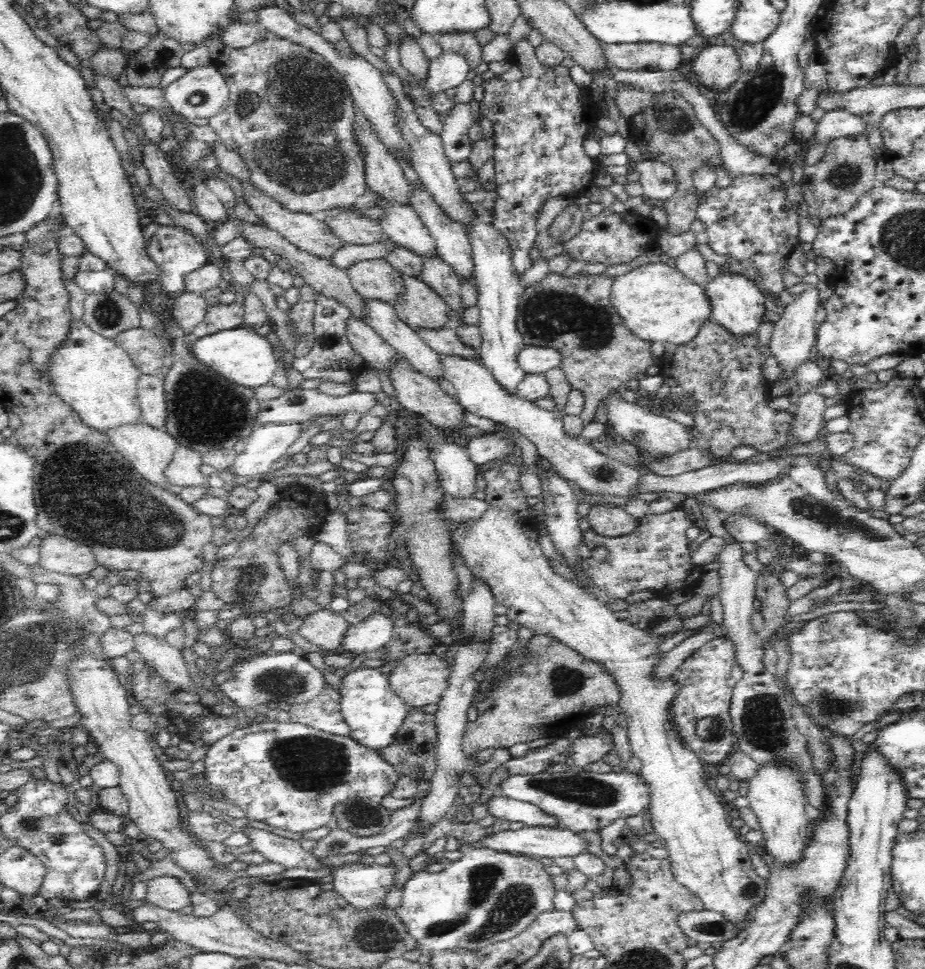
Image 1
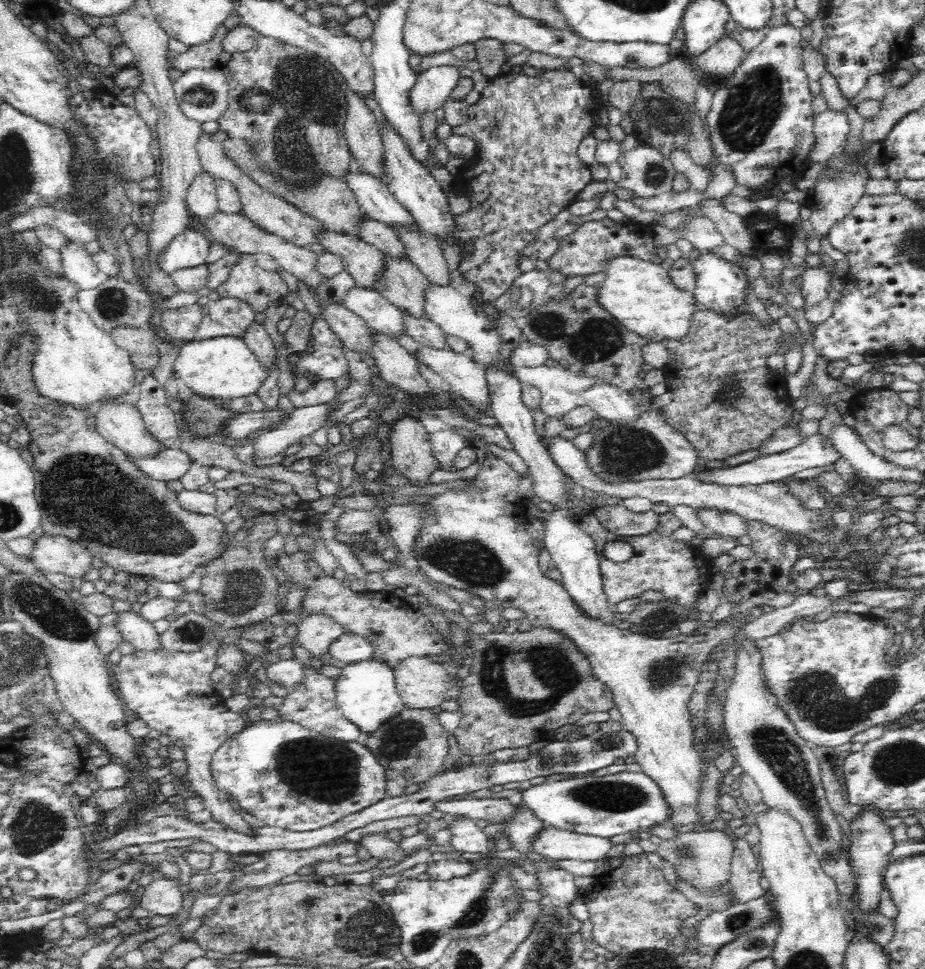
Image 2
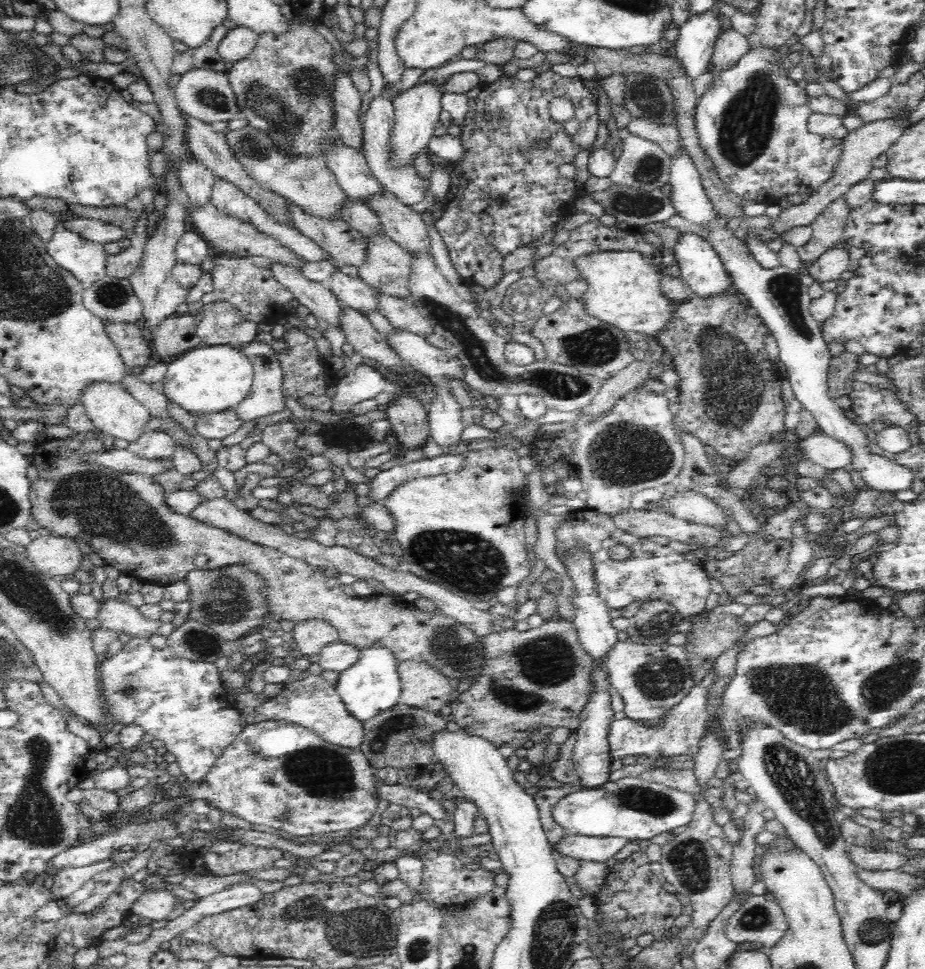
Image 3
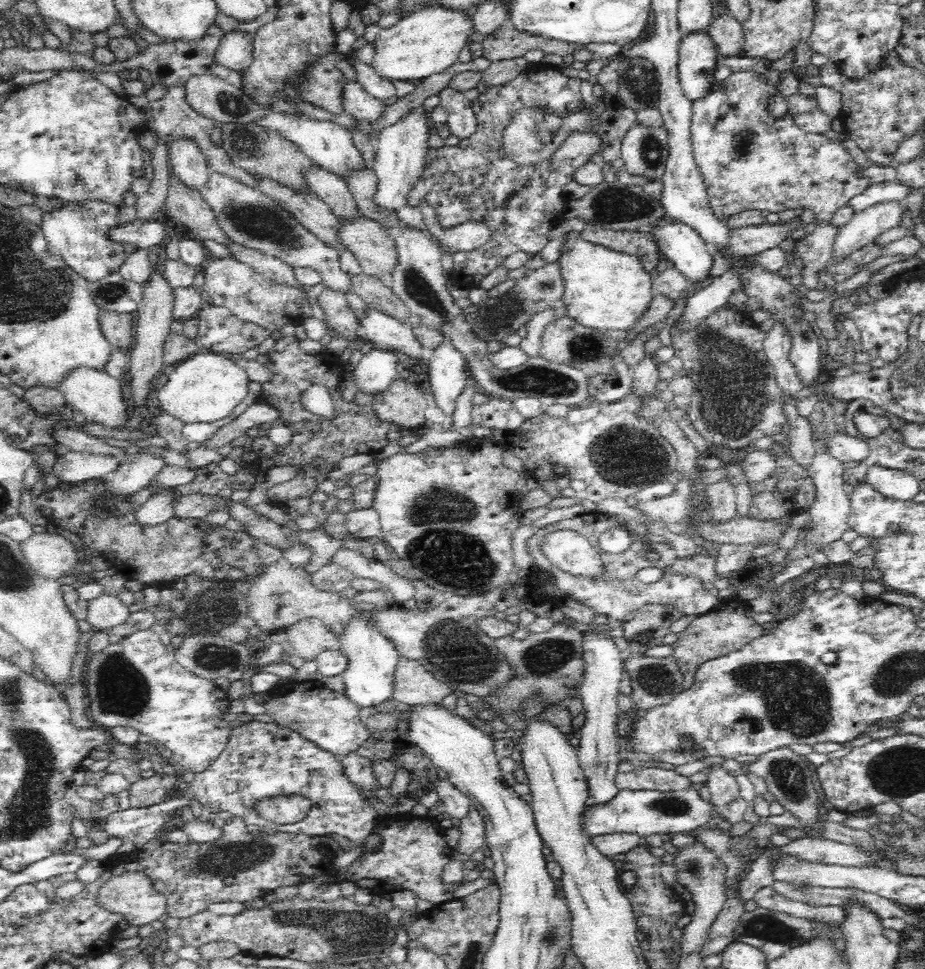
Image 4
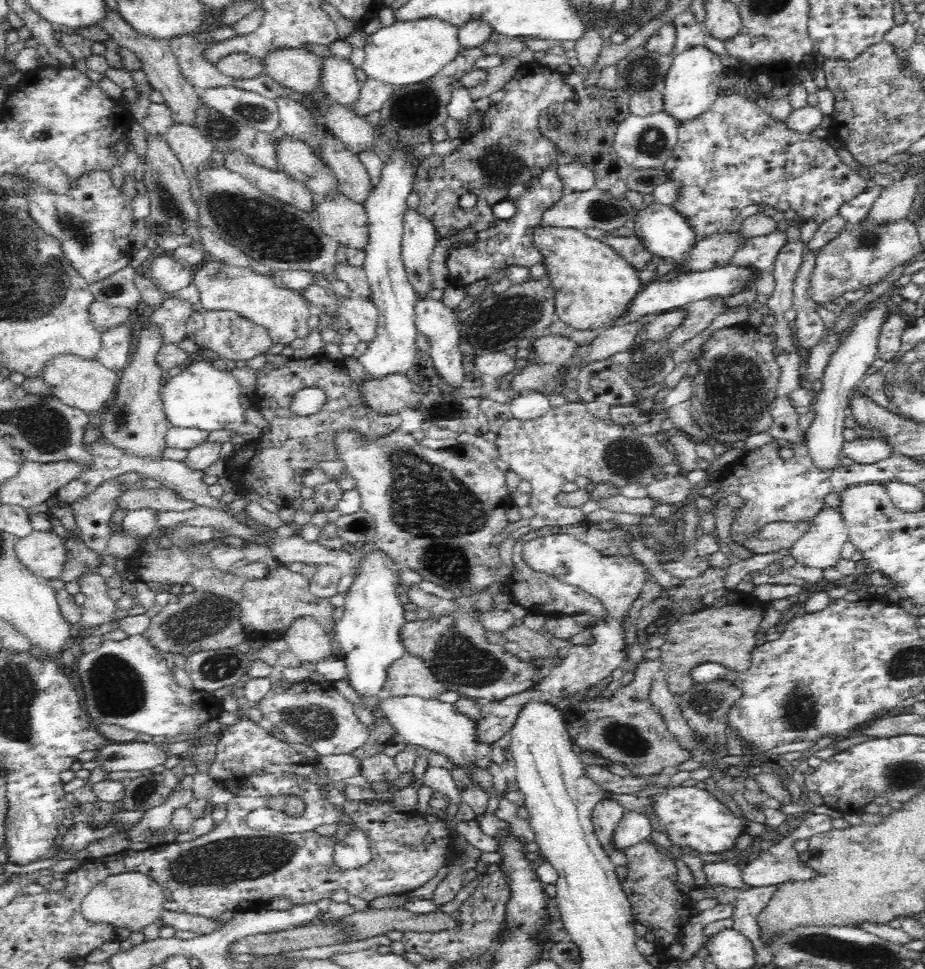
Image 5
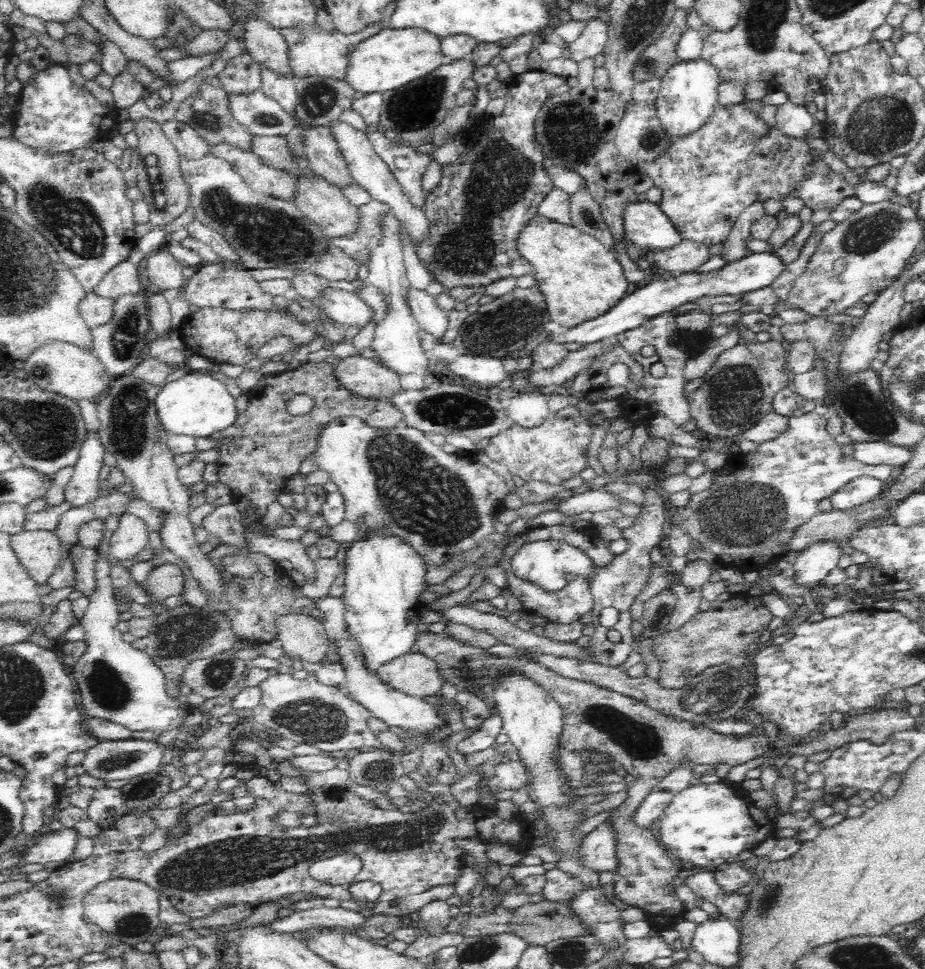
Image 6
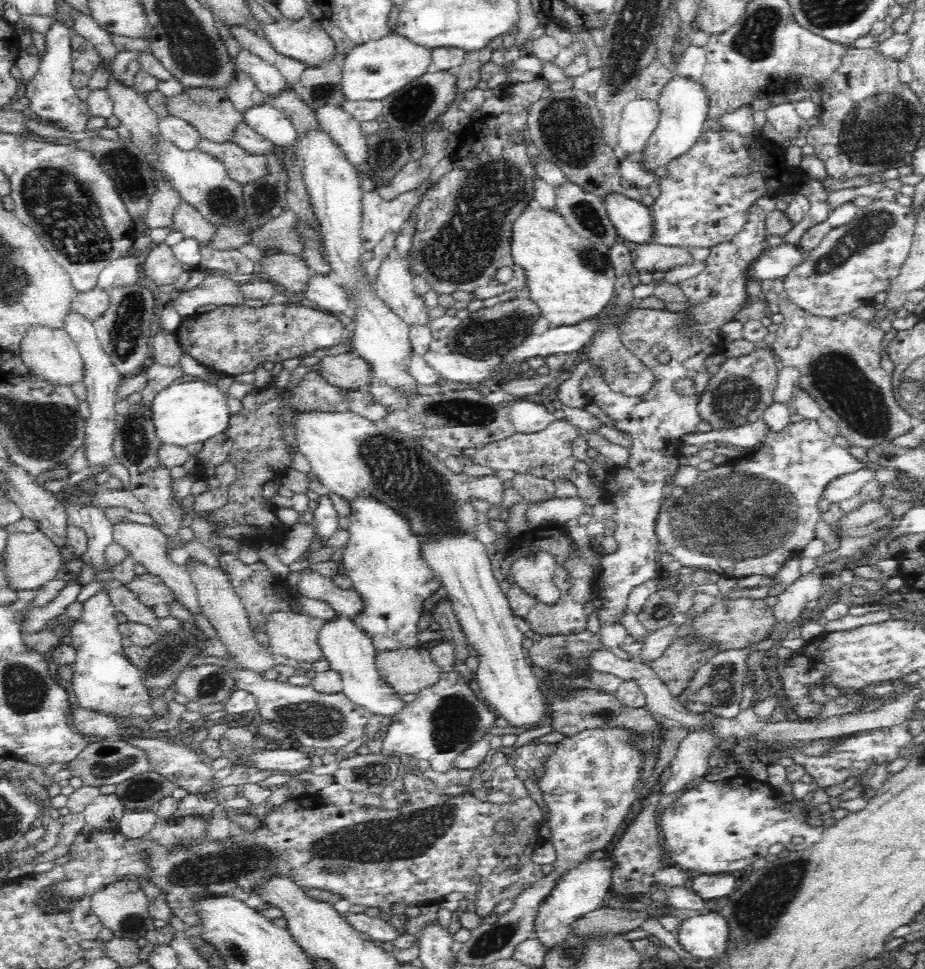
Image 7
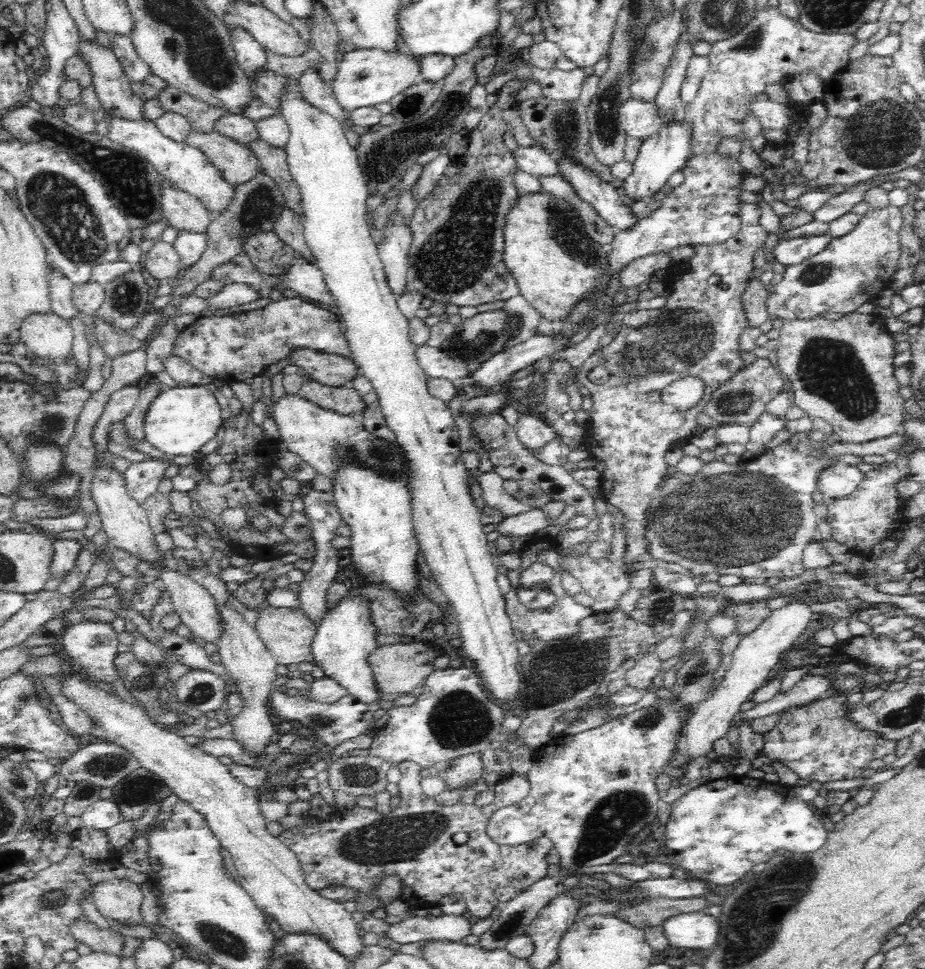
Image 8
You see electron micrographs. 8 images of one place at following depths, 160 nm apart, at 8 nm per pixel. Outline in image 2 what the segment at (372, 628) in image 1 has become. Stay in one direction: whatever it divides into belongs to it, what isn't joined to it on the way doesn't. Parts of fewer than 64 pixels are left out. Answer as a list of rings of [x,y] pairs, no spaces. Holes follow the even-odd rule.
[[[346,633],[330,644],[328,654],[330,654],[330,660],[336,662],[336,667],[338,664],[352,665],[374,656],[371,644],[365,638]]]

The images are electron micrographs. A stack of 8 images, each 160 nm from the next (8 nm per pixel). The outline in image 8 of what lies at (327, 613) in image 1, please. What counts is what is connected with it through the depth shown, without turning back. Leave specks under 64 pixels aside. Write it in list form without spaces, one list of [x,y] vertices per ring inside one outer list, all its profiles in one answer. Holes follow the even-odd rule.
[[[267,607],[258,611],[258,618],[254,630],[259,639],[269,650],[278,665],[313,663],[311,644],[316,634],[317,625],[314,624],[299,608]]]

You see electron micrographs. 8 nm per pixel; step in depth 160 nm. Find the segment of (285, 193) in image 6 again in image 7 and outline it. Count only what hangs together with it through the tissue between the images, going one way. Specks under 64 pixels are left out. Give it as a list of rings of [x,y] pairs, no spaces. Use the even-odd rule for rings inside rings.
[[[200,138],[197,140],[197,149],[216,157],[226,167],[230,179],[237,184],[250,184],[268,174],[265,155],[252,155],[231,140],[211,141]]]

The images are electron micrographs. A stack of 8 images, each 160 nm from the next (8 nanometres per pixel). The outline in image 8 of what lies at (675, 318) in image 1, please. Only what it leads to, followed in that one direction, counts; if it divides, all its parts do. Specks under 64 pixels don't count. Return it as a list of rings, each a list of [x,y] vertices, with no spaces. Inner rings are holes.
[[[530,192],[519,194],[516,204],[504,216],[504,262],[514,282],[528,304],[536,309],[542,317],[552,321],[564,321],[568,312],[598,282],[600,275],[608,266],[608,252],[611,246],[600,245],[586,232],[580,216],[575,212],[567,198],[548,192]]]

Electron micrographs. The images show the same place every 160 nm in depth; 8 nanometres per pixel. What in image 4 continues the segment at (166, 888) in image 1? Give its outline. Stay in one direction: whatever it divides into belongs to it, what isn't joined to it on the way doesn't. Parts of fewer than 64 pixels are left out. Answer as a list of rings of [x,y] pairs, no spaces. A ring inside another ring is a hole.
[[[125,872],[118,876],[111,876],[100,885],[95,901],[102,910],[109,914],[120,915],[132,926],[146,926],[166,916],[167,900],[160,891],[156,890],[152,879],[145,872]]]

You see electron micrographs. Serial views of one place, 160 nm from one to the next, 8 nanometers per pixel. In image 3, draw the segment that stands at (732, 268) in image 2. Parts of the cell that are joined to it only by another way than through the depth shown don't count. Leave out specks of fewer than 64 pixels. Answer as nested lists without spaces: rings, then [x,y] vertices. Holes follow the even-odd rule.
[[[682,233],[673,250],[680,268],[680,277],[691,295],[707,297],[733,291],[722,260],[702,236]]]

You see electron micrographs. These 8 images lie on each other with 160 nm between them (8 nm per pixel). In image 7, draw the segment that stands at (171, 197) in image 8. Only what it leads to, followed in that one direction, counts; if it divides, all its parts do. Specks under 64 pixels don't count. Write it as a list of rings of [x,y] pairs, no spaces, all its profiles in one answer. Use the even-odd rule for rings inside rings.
[[[183,201],[178,202],[178,206],[174,208],[173,225],[177,232],[182,233],[184,239],[196,240],[204,246],[216,234],[216,227],[208,222],[194,206]]]

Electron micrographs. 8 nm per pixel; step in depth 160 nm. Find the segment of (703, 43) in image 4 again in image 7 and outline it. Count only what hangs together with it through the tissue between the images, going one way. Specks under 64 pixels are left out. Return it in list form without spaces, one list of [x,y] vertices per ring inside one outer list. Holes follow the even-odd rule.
[[[679,74],[664,86],[662,94],[657,98],[660,105],[660,120],[652,136],[641,148],[640,166],[646,172],[656,172],[667,168],[673,160],[679,159],[688,152],[704,132],[707,120],[708,99],[702,90],[700,80],[692,82]]]

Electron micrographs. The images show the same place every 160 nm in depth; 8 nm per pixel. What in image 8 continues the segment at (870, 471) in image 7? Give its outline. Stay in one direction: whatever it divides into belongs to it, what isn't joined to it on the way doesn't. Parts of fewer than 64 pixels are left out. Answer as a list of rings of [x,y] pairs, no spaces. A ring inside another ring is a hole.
[[[837,460],[818,474],[817,490],[822,492],[825,498],[841,499],[856,490],[863,476],[856,465]]]

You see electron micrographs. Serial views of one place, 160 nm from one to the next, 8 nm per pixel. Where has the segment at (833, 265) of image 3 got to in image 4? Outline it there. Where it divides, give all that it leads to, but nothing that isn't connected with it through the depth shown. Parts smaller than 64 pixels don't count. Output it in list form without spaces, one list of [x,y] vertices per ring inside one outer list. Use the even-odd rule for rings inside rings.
[[[886,200],[854,214],[836,233],[833,257],[840,260],[841,256],[848,256],[854,250],[874,242],[883,232],[900,226],[907,210],[906,201]]]

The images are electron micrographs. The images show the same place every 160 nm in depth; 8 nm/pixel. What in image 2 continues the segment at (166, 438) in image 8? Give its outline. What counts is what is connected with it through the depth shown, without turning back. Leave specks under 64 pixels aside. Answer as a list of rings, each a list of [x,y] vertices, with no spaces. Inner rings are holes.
[[[232,336],[183,344],[174,360],[174,372],[193,396],[216,402],[255,394],[268,378],[243,339]]]

